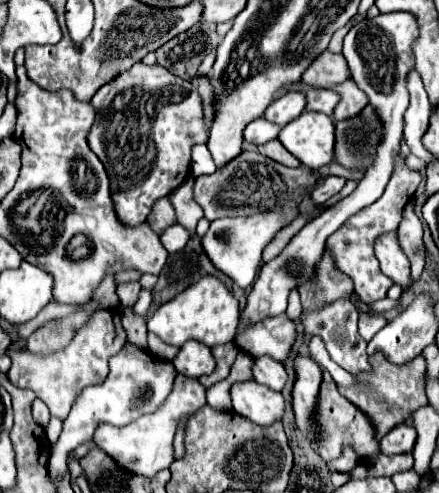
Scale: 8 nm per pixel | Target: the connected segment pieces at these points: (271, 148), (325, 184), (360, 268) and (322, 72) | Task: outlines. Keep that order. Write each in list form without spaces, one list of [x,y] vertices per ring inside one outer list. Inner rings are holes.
[[[278,139],[260,145],[258,151],[260,151],[262,155],[266,155],[266,157],[270,157],[270,159],[282,163],[282,165],[286,165],[286,167],[300,167],[300,165],[302,165],[292,153],[288,153],[288,151],[284,149],[284,145],[282,145]]]
[[[326,177],[326,179],[320,181],[320,185],[314,189],[312,201],[314,201],[316,205],[324,205],[330,197],[334,197],[336,193],[340,193],[344,185],[346,185],[346,179],[344,179],[344,177]]]
[[[398,155],[398,163],[394,167],[394,173],[390,177],[390,183],[388,183],[386,191],[384,191],[384,195],[376,203],[372,203],[372,205],[360,209],[356,215],[352,215],[326,241],[326,249],[332,253],[336,267],[344,275],[348,275],[352,279],[354,291],[364,303],[372,303],[372,301],[384,299],[386,291],[392,287],[392,281],[386,275],[382,275],[378,259],[374,257],[374,243],[376,243],[376,237],[398,229],[398,225],[402,221],[402,211],[410,203],[410,199],[414,197],[414,191],[416,191],[418,185],[420,185],[420,173],[406,169],[404,167],[404,157]]]
[[[330,49],[322,51],[302,75],[302,83],[310,87],[332,87],[344,83],[346,79],[350,79],[346,59],[340,53],[332,53]]]

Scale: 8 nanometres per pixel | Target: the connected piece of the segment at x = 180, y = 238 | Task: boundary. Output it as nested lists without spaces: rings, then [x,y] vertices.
[[[170,225],[162,235],[160,241],[169,252],[169,254],[176,253],[176,249],[182,249],[190,239],[190,231],[182,229],[182,225]]]

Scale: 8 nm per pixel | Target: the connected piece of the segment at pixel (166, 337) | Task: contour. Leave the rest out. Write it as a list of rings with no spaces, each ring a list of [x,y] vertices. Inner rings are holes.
[[[202,277],[196,285],[178,293],[172,301],[164,303],[148,321],[148,331],[156,333],[162,341],[174,347],[182,347],[186,341],[196,339],[208,347],[224,345],[234,339],[240,323],[240,307],[228,287],[216,277]]]

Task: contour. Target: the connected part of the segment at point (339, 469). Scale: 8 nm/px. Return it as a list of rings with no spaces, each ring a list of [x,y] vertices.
[[[346,449],[340,459],[330,461],[330,463],[326,463],[326,465],[328,465],[330,473],[350,473],[350,471],[356,467],[356,463],[358,463],[356,453],[354,453],[352,449]]]

